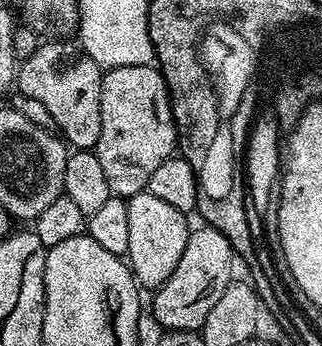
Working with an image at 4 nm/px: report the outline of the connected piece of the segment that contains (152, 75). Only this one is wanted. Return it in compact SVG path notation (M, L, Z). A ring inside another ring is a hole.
M153 65L108 68L101 77L101 128L95 150L110 192L128 197L146 190L151 173L170 159L176 147L173 105L160 70Z

